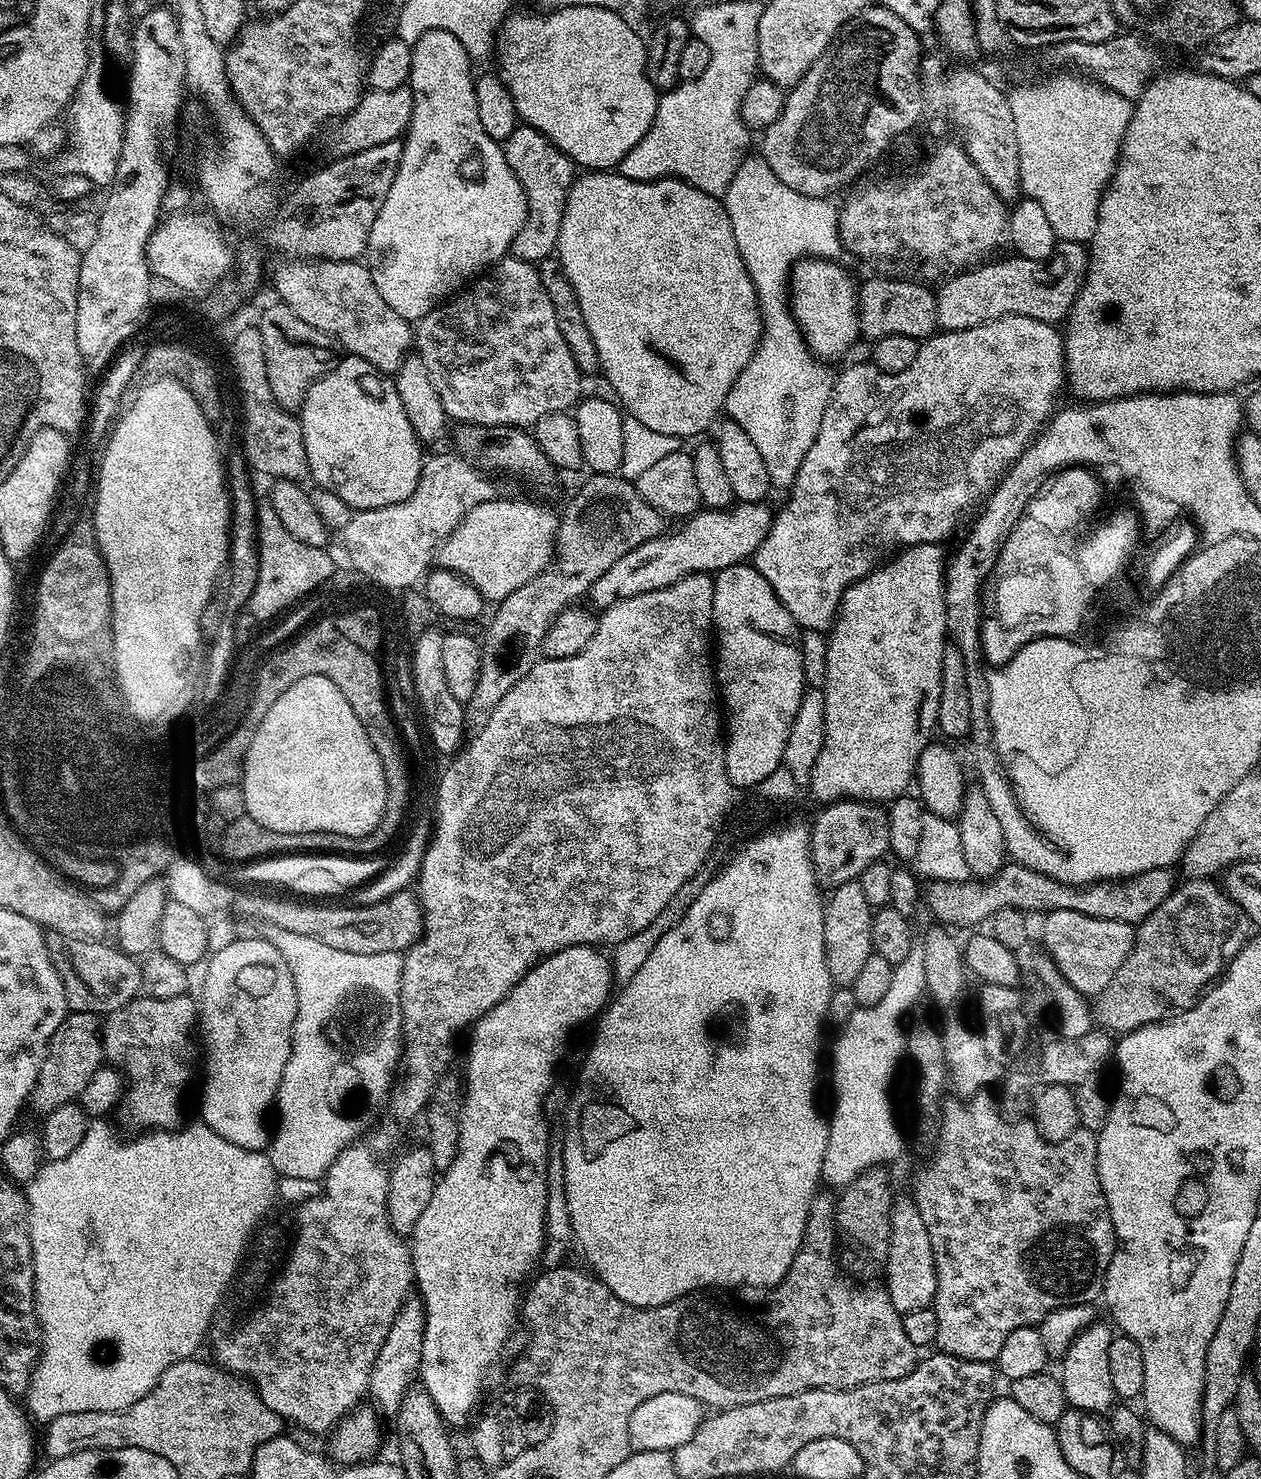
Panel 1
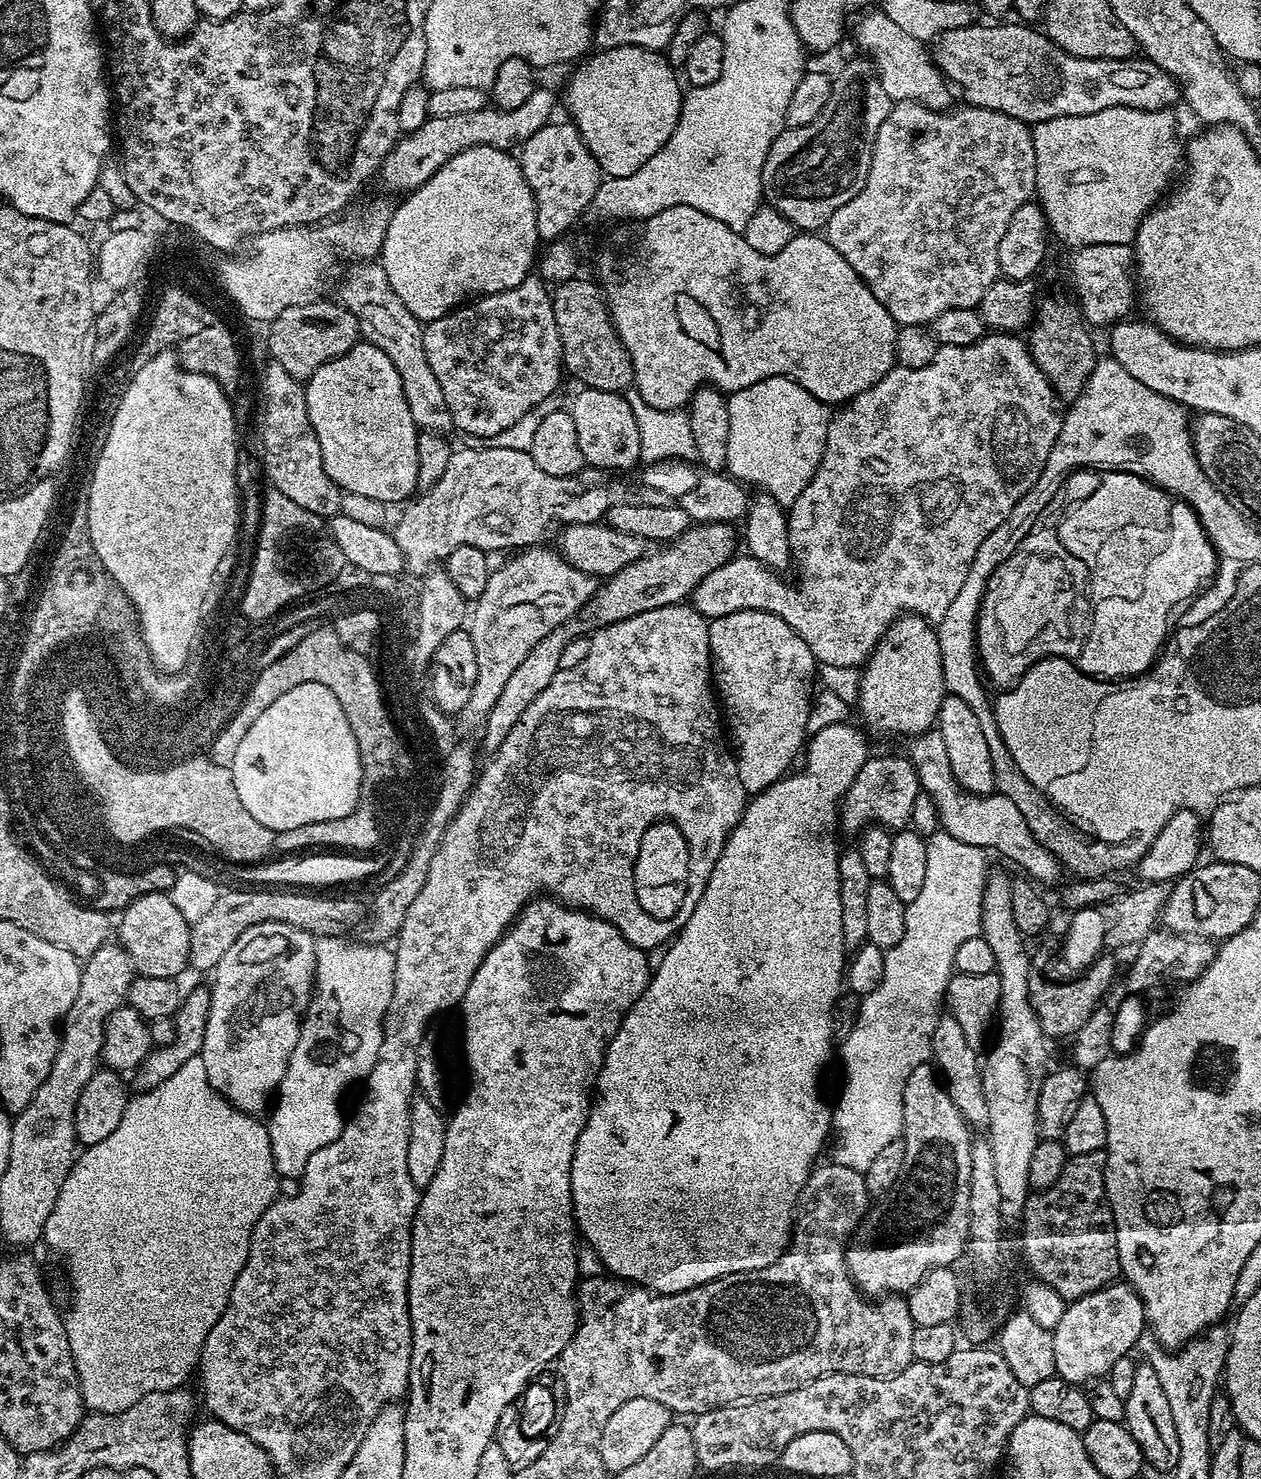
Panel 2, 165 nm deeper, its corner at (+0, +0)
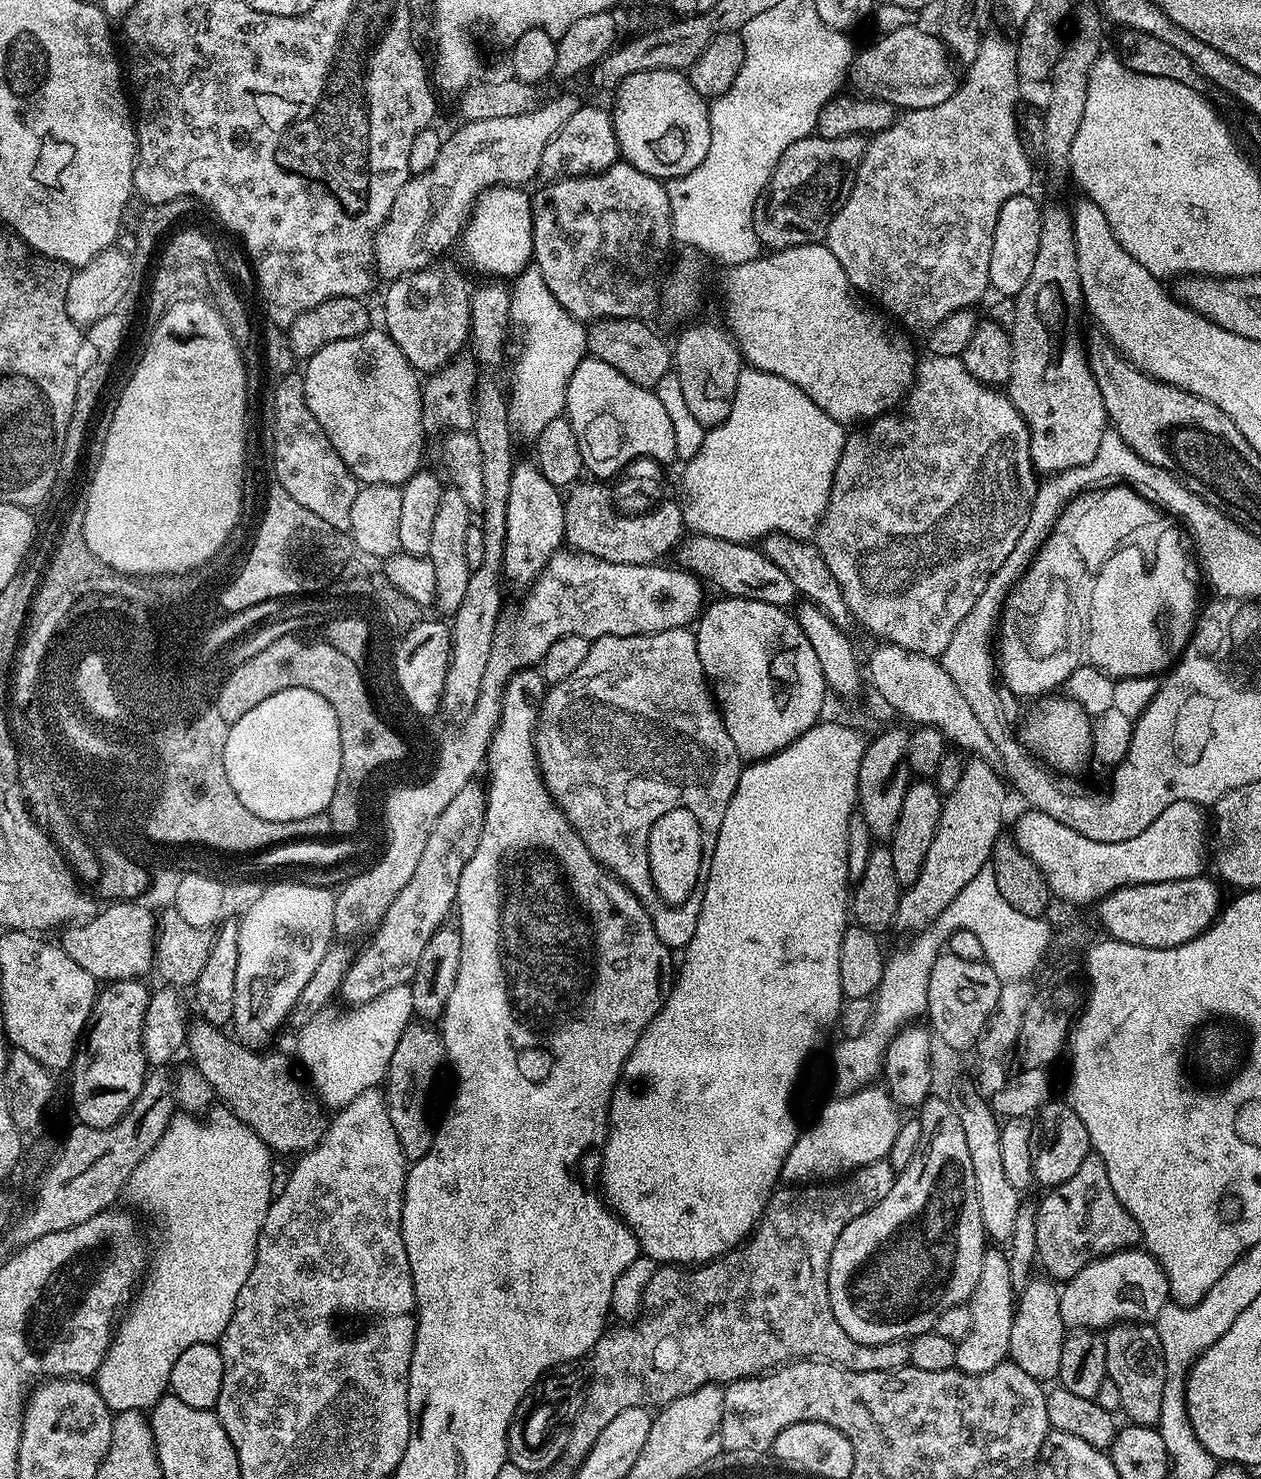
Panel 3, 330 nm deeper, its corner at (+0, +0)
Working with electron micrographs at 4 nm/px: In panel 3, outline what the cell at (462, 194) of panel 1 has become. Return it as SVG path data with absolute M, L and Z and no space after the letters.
M497 186L480 193L462 228L468 260L488 278L514 278L532 259L532 202L520 186Z

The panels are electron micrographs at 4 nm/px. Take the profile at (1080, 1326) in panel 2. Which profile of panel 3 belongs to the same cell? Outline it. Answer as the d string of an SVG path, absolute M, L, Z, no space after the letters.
M1143 1247L1123 1248L1121 1252L1112 1252L1091 1260L1085 1268L1078 1270L1074 1278L1070 1278L1059 1289L1060 1313L1065 1329L1091 1328L1107 1330L1121 1322L1152 1322L1155 1321L1158 1310L1170 1303L1168 1279L1162 1266Z

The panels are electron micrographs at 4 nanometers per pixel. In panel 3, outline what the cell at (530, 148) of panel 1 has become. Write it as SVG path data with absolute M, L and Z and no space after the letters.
M585 103L566 121L566 126L558 130L558 134L550 138L546 150L542 150L539 175L545 176L543 179L548 182L562 180L566 176L591 176L593 172L601 172L617 163L619 156L620 147L609 109Z

